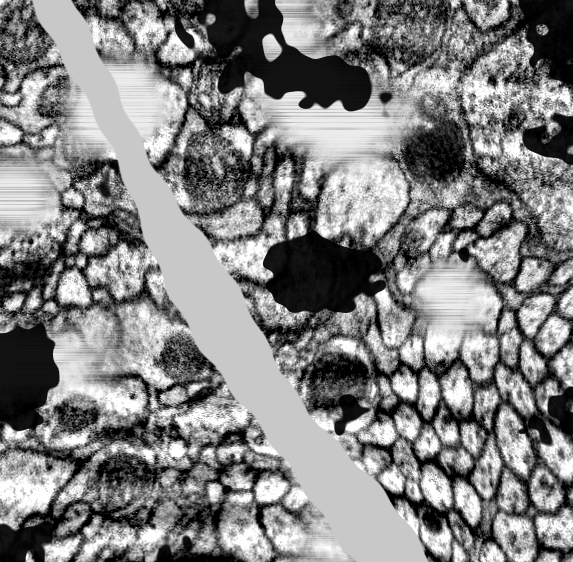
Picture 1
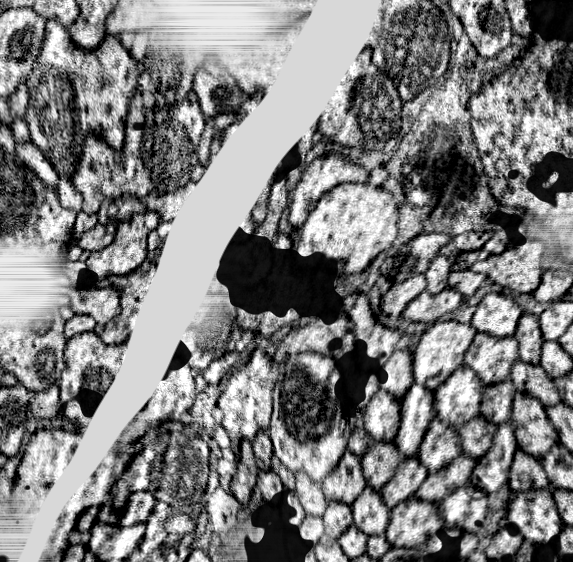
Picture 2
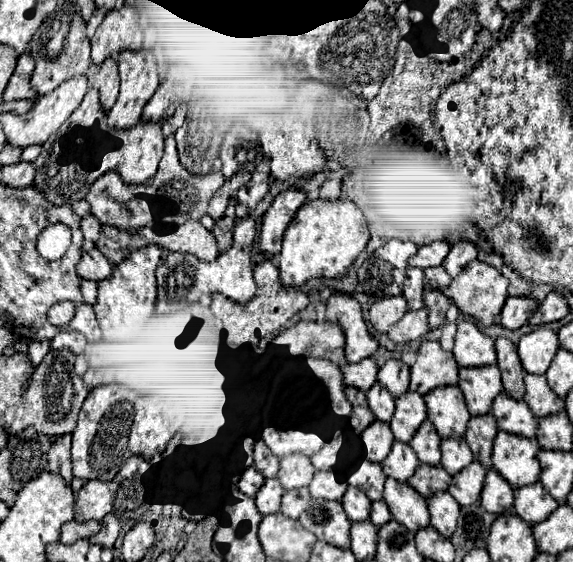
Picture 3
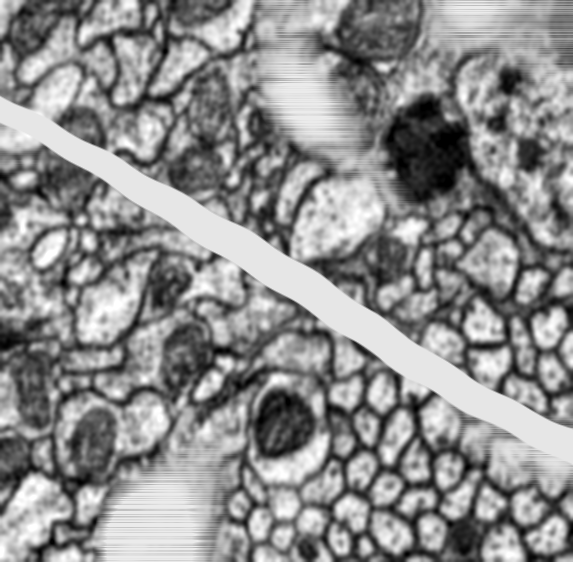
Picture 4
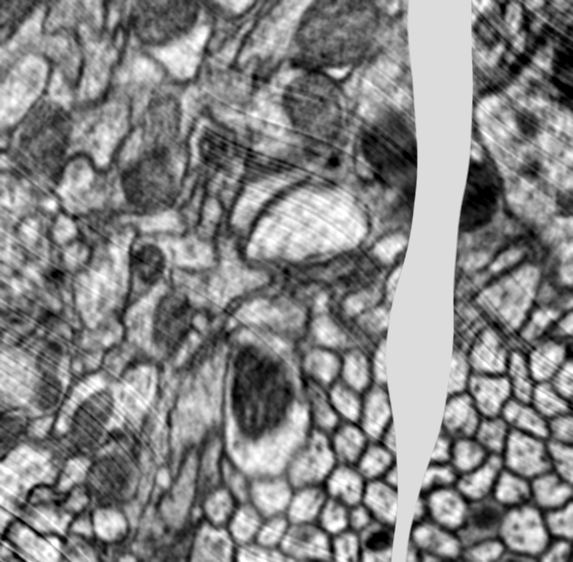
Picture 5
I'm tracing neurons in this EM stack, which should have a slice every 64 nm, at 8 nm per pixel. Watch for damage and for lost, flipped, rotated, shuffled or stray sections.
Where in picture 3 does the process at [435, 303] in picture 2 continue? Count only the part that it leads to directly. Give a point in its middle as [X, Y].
[415, 324]

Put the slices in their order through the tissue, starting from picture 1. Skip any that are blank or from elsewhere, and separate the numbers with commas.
1, 2, 5, 4, 3

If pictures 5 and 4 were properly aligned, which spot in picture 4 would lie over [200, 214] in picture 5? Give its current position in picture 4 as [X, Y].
[249, 199]

